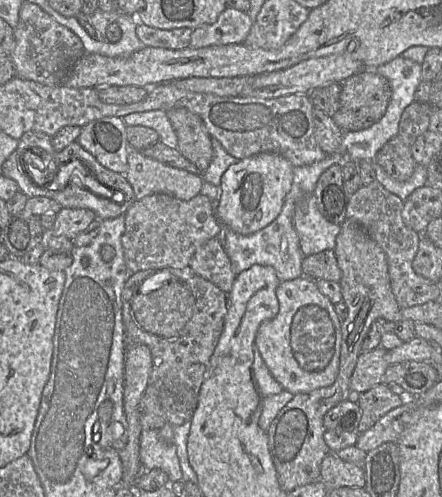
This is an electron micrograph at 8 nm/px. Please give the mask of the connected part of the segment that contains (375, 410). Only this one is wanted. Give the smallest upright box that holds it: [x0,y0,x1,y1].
[356,384,402,434]

